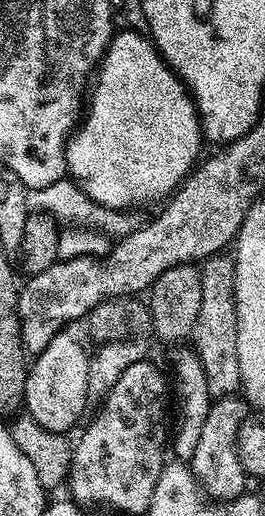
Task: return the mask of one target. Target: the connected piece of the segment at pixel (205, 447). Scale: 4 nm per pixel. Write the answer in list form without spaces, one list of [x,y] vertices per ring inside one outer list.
[[[221,396],[210,401],[209,411],[203,420],[203,428],[195,435],[191,469],[197,477],[200,489],[210,499],[237,498],[246,491],[245,465],[237,455],[237,433],[239,424],[247,416],[247,403],[241,396]]]

